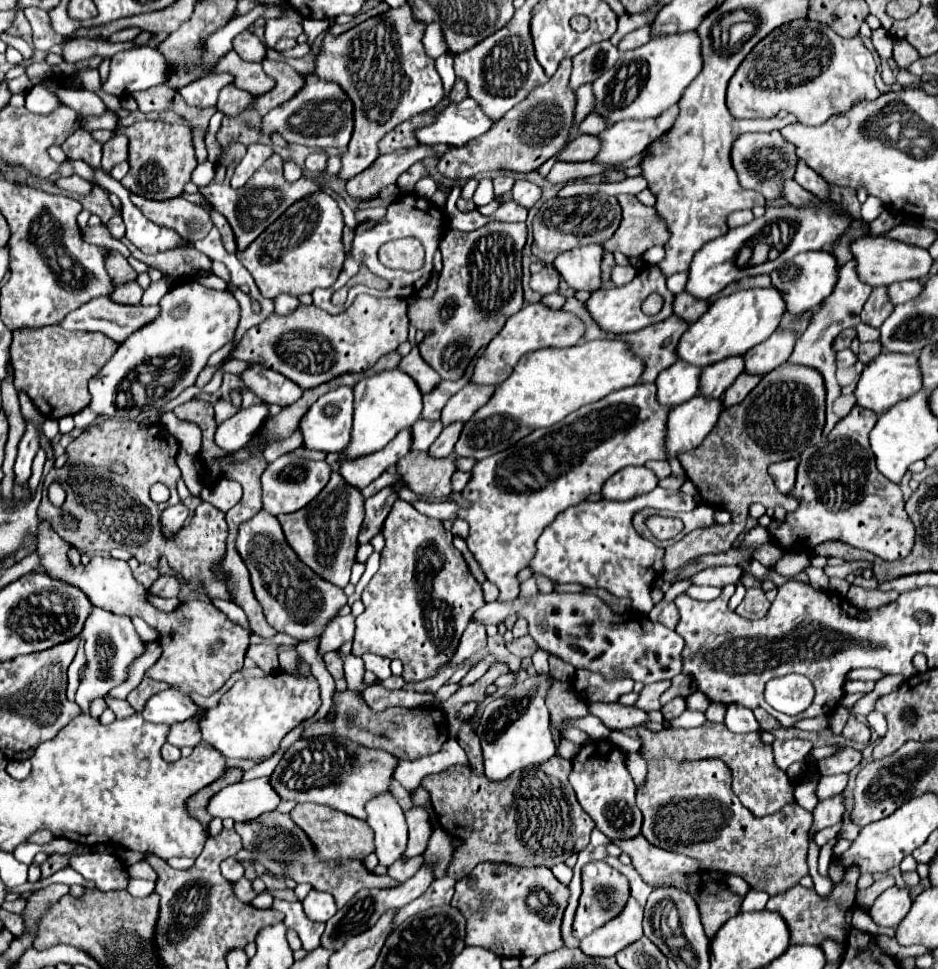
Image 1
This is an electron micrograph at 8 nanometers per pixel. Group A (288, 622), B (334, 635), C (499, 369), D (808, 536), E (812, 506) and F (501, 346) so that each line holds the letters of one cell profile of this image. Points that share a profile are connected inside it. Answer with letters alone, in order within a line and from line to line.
A
B
C F
D E

